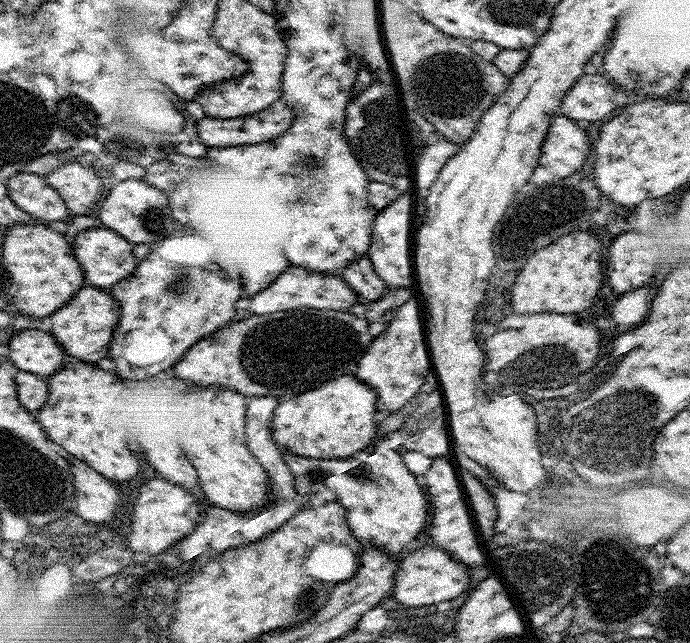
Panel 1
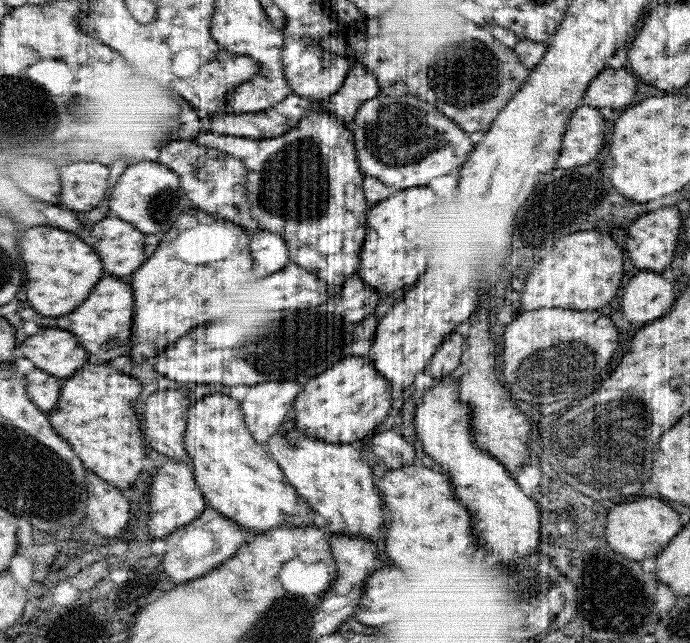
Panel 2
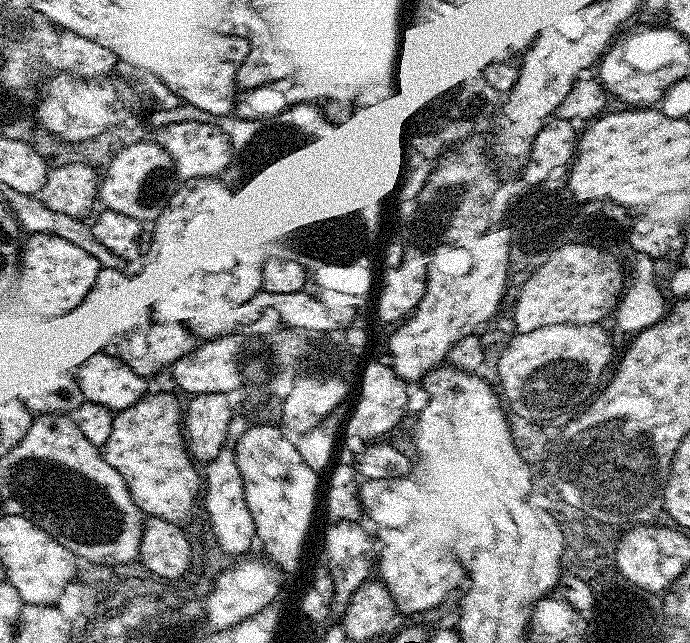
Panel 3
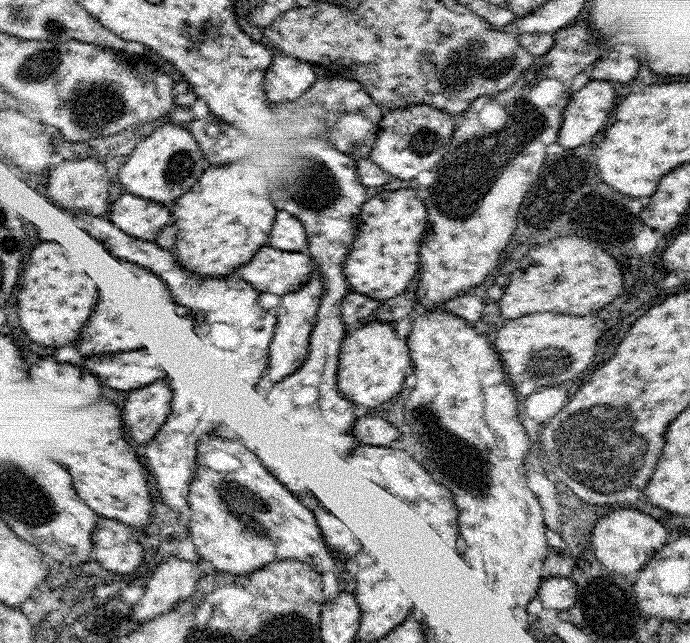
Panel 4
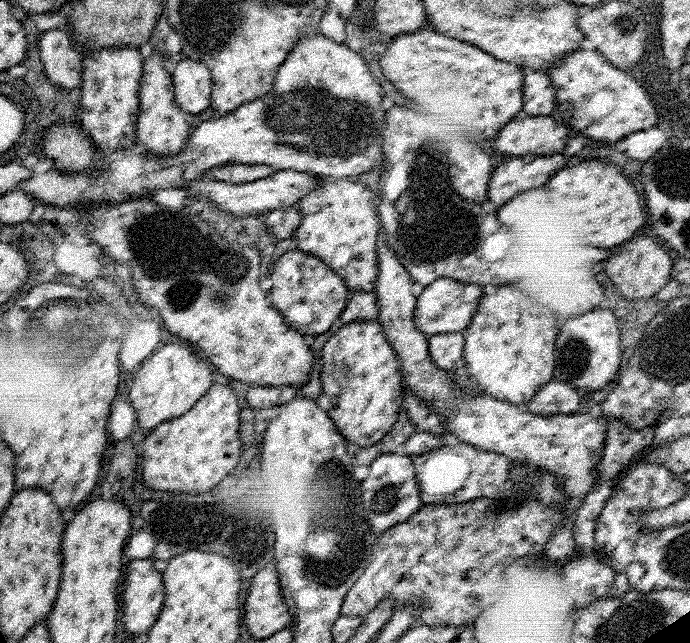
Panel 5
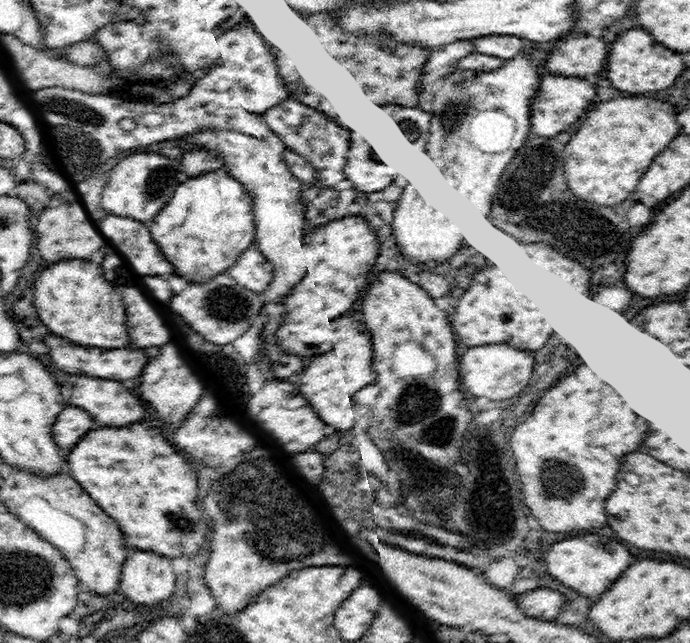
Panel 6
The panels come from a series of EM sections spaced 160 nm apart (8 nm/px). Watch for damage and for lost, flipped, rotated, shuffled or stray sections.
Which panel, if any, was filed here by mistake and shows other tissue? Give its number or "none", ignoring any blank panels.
none

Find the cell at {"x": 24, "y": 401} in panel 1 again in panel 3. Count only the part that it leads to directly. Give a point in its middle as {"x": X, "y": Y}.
{"x": 96, "y": 423}

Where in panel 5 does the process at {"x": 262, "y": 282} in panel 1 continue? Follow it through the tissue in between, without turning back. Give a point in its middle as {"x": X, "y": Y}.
{"x": 446, "y": 351}

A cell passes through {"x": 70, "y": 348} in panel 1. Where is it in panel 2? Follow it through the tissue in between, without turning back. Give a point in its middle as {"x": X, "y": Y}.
{"x": 104, "y": 324}

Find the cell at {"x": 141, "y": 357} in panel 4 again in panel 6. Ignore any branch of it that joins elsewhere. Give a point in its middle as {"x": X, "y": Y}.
{"x": 126, "y": 364}

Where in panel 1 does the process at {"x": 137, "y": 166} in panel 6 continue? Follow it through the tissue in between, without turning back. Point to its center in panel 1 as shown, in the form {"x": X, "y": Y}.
{"x": 135, "y": 209}

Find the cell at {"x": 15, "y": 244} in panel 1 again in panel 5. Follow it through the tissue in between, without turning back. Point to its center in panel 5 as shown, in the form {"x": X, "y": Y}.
{"x": 595, "y": 204}

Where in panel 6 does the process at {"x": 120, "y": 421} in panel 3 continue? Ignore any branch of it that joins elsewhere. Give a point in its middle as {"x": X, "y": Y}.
{"x": 130, "y": 471}

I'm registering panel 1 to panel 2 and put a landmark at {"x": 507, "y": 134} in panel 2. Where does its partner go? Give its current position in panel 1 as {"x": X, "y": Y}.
{"x": 480, "y": 145}

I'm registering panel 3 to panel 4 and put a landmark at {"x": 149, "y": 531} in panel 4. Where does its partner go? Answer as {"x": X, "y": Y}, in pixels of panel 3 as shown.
{"x": 208, "y": 549}

